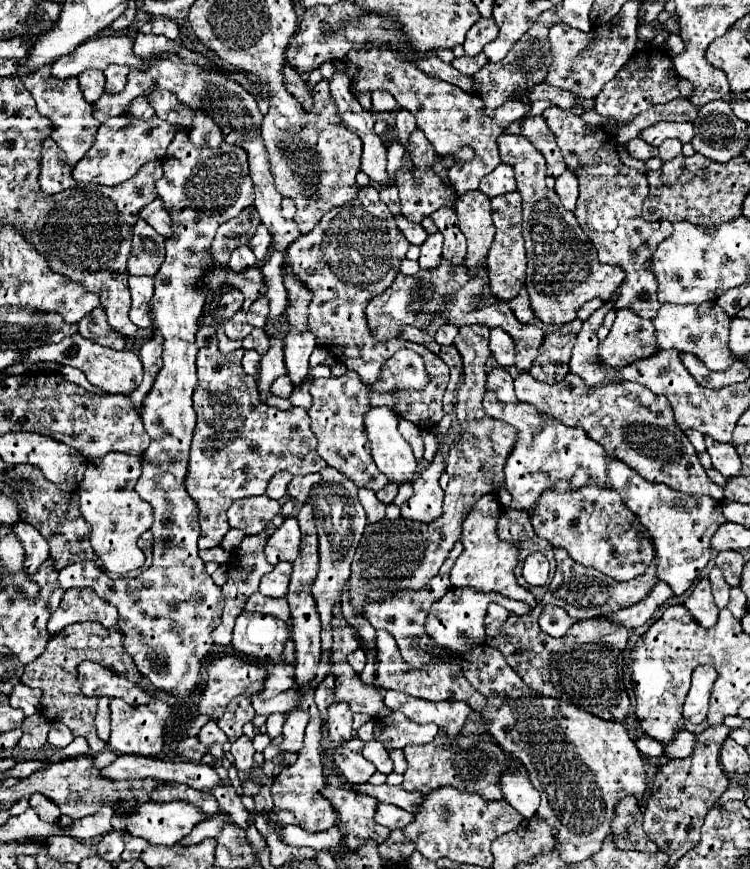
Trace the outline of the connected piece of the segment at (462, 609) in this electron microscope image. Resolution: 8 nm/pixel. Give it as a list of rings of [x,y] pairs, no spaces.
[[[470,587],[450,589],[440,601],[436,601],[426,617],[426,633],[434,639],[434,643],[442,649],[450,649],[454,653],[470,651],[476,645],[482,645],[480,639],[484,639],[484,617],[490,603],[500,603],[514,615],[526,615],[530,613],[530,605],[524,601],[514,601],[508,597],[502,597],[500,593],[478,593]]]

